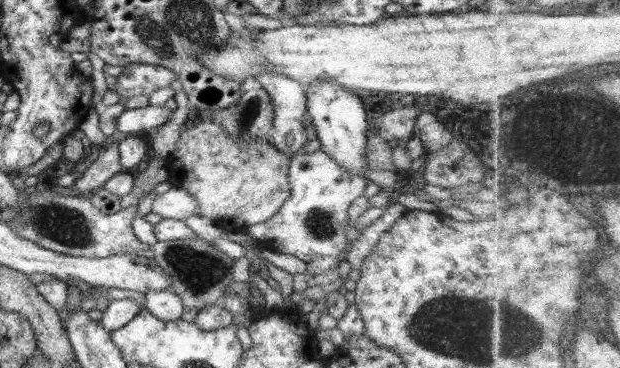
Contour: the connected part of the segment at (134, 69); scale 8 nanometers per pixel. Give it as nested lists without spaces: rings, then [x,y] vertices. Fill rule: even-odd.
[[[129,64],[124,67],[121,76],[116,78],[116,84],[108,89],[125,98],[138,94],[150,96],[154,90],[171,87],[176,79],[175,72],[155,64]]]

